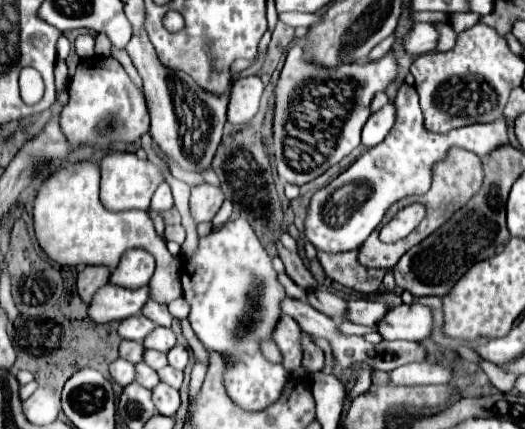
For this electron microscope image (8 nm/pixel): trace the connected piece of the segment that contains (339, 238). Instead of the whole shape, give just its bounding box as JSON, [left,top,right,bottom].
[305,85,507,253]

